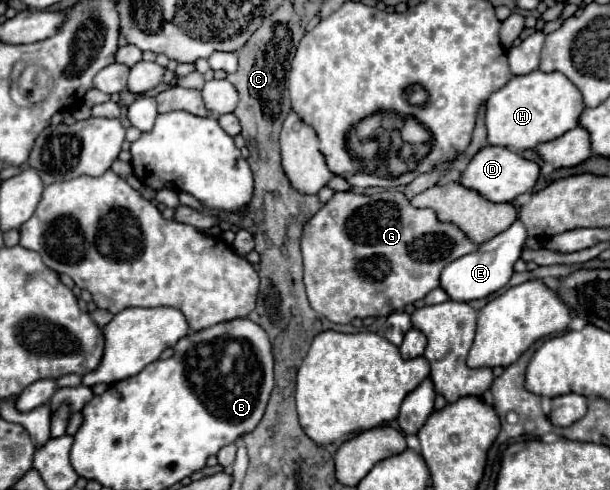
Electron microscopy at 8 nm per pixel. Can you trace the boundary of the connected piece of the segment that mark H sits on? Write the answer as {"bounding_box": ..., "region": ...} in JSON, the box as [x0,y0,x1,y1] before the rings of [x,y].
{"bounding_box":[486,70,584,150],"region":[[[534,70],[524,76],[514,76],[506,86],[496,90],[488,102],[486,102],[486,130],[488,130],[488,142],[492,146],[504,146],[504,148],[514,148],[514,150],[528,150],[534,148],[542,142],[550,142],[568,130],[578,126],[578,114],[584,110],[582,104],[582,94],[578,94],[578,88],[558,72],[540,72]]]}

